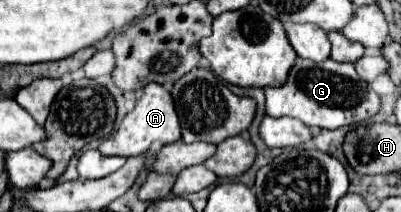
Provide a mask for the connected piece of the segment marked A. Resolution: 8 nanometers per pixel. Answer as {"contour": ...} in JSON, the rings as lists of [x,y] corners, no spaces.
{"contour":[[[148,83],[144,87],[144,95],[138,99],[136,107],[124,117],[118,131],[100,145],[100,153],[132,157],[132,155],[146,153],[152,147],[152,143],[156,143],[156,141],[162,145],[168,145],[178,139],[180,139],[180,119],[178,119],[172,95],[162,85]]]}

